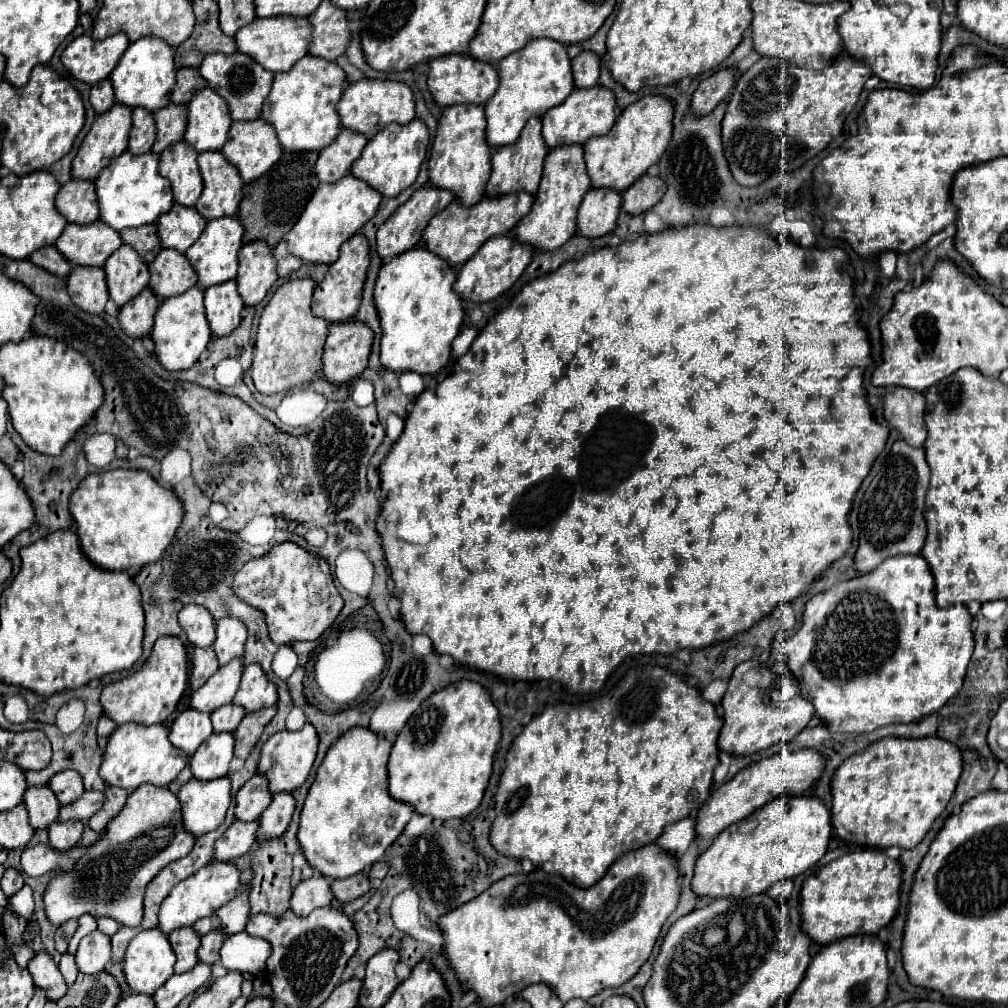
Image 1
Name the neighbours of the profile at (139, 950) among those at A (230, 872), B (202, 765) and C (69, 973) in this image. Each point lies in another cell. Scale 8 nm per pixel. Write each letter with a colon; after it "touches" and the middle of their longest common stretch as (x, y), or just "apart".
A: touches (162, 930)
B: apart
C: apart

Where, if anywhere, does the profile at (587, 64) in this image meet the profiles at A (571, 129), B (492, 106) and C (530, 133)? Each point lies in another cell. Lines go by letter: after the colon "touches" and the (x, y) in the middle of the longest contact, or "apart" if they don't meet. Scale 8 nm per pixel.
A: touches (587, 87)
B: touches (572, 74)
C: apart

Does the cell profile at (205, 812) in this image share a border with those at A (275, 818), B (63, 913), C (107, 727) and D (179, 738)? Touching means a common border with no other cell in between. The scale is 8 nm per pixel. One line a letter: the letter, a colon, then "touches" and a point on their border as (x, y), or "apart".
A: apart
B: touches (182, 818)
C: apart
D: apart

